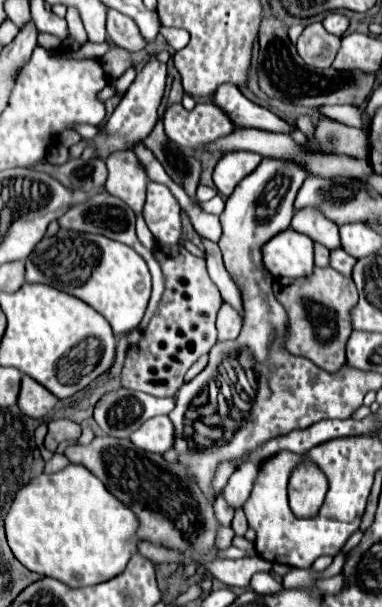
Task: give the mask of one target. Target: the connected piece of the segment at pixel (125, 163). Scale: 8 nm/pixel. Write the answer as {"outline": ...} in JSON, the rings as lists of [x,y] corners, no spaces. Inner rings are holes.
{"outline":[[[112,151],[106,157],[106,167],[108,193],[120,197],[126,205],[140,213],[146,201],[146,187],[150,179],[134,151]]]}

